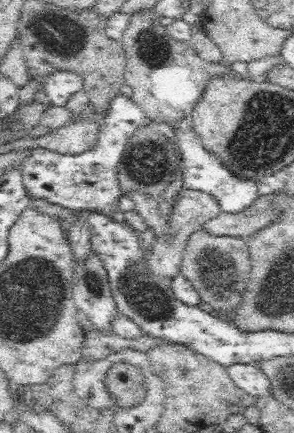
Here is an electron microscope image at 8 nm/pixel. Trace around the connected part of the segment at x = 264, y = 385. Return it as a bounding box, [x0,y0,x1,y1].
[229,362,272,399]

